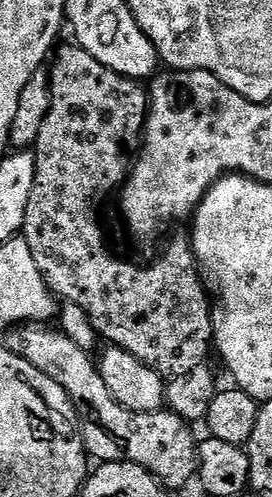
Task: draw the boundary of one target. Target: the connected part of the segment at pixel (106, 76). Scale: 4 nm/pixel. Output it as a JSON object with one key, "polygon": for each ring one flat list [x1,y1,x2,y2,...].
{"polygon":[[76,42,68,43,56,49,51,60,53,68,48,69,51,110,47,110,47,118,43,118,43,126,39,126,35,182,31,186,20,235,25,237,27,246,31,246,35,266,39,266,39,274,43,274,54,297,83,309,102,341,127,350,139,358,139,362,155,370,159,378,163,378,165,402,174,414,190,422,204,421,219,385,209,365,213,310,197,268,192,239,188,235,175,237,162,250,161,260,144,268,141,264,120,260,109,249,101,220,93,209,96,200,103,199,108,192,116,193,124,185,135,163,145,135,145,117,149,115,148,91,138,81,103,66,99,58,91,58]]}

